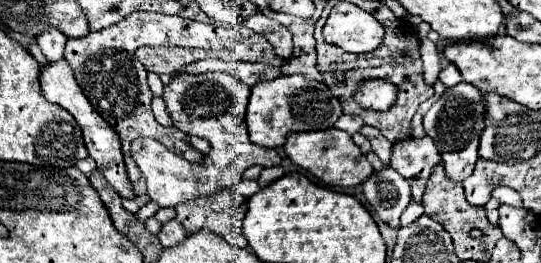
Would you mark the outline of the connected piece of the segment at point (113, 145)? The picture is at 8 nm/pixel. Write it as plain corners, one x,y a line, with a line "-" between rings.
65,60
51,62
51,64
41,68
41,90
43,90
43,96
49,102
55,102
61,108
69,110
69,114
77,120
77,124
81,126
81,132
83,132
89,156
97,162
97,170
105,176
105,180
121,194
121,198
127,198
127,200
137,198
135,192
133,192
131,180
127,178
127,170
125,170
125,162
123,162
123,152
121,152
121,146
119,146
119,136
115,134
115,130
111,130
111,126
107,126
107,122
103,118
99,118
97,110
93,110
91,102
85,98
85,94
77,86
77,82
73,78
73,72
71,72
71,68
67,66

